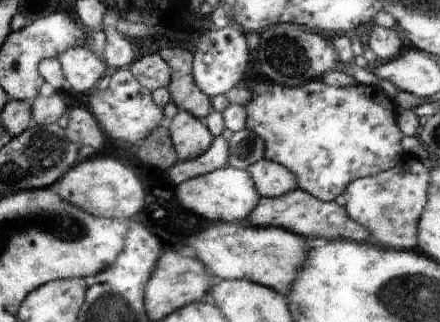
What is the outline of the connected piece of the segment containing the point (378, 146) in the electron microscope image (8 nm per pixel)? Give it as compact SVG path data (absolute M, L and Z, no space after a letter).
M257 82L251 100L244 106L246 127L265 142L264 159L277 162L294 172L298 188L322 201L339 200L348 186L359 178L373 176L394 168L401 156L403 134L395 124L395 106L385 96L377 100L377 90L355 84L349 88L333 87L323 82L309 82L299 87L281 87L276 83Z

